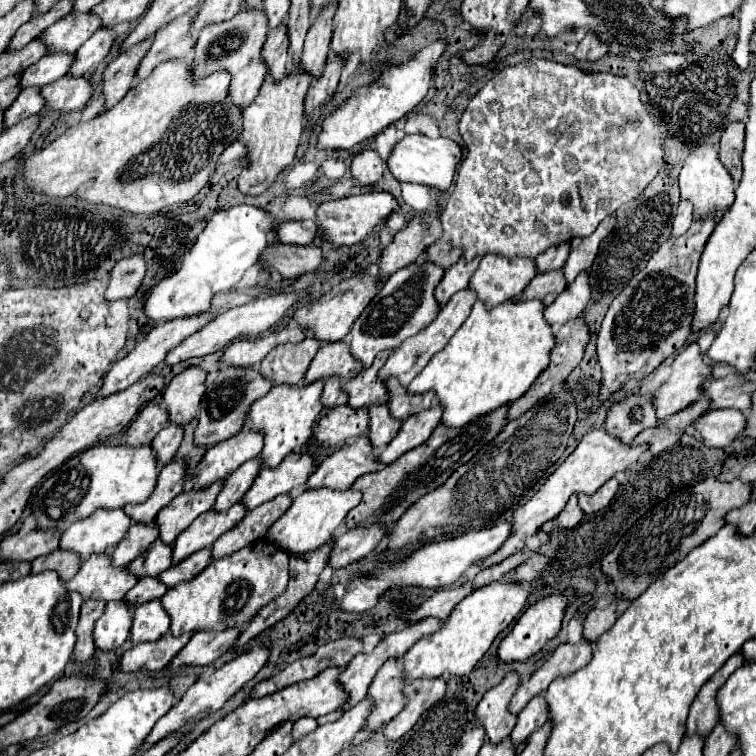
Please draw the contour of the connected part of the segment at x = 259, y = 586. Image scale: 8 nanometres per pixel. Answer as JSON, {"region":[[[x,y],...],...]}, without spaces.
{"region":[[[265,538],[257,540],[253,546],[241,548],[221,562],[209,564],[199,576],[185,584],[179,584],[177,588],[169,588],[161,598],[161,604],[171,618],[169,632],[173,636],[201,630],[223,632],[235,626],[249,624],[265,604],[285,592],[289,580],[287,564],[289,556],[269,544],[269,540]]]}

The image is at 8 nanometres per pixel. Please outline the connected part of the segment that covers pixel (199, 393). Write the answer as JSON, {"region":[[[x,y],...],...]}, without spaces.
{"region":[[[187,368],[183,374],[175,376],[165,392],[163,402],[167,406],[169,422],[185,426],[197,418],[201,398],[205,394],[205,372],[201,368]]]}

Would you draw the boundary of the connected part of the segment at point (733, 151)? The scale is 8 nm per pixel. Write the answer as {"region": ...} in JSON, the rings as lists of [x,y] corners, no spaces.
{"region":[[[741,122],[729,124],[721,136],[721,162],[735,182],[741,182],[741,148],[745,138]]]}

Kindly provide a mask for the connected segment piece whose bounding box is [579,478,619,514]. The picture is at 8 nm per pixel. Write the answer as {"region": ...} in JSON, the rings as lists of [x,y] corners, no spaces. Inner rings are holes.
{"region":[[[613,478],[613,480],[609,480],[609,482],[605,482],[595,494],[581,494],[579,496],[579,504],[581,504],[581,508],[583,508],[583,512],[585,514],[591,514],[591,512],[597,512],[597,510],[601,510],[601,508],[605,508],[609,502],[611,502],[611,498],[617,494],[617,490],[619,490],[619,482]]]}

